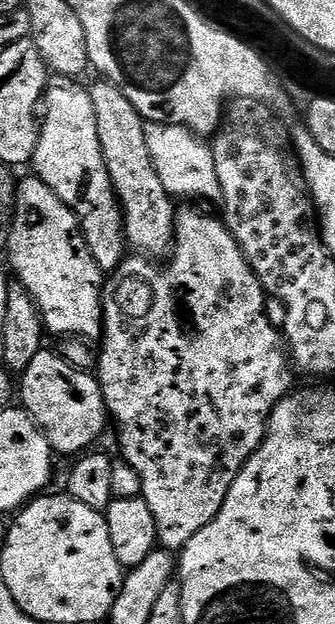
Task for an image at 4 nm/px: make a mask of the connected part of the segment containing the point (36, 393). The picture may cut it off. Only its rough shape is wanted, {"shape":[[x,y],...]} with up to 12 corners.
{"shape":[[45,347],[18,401],[57,454],[109,428],[99,380]]}

